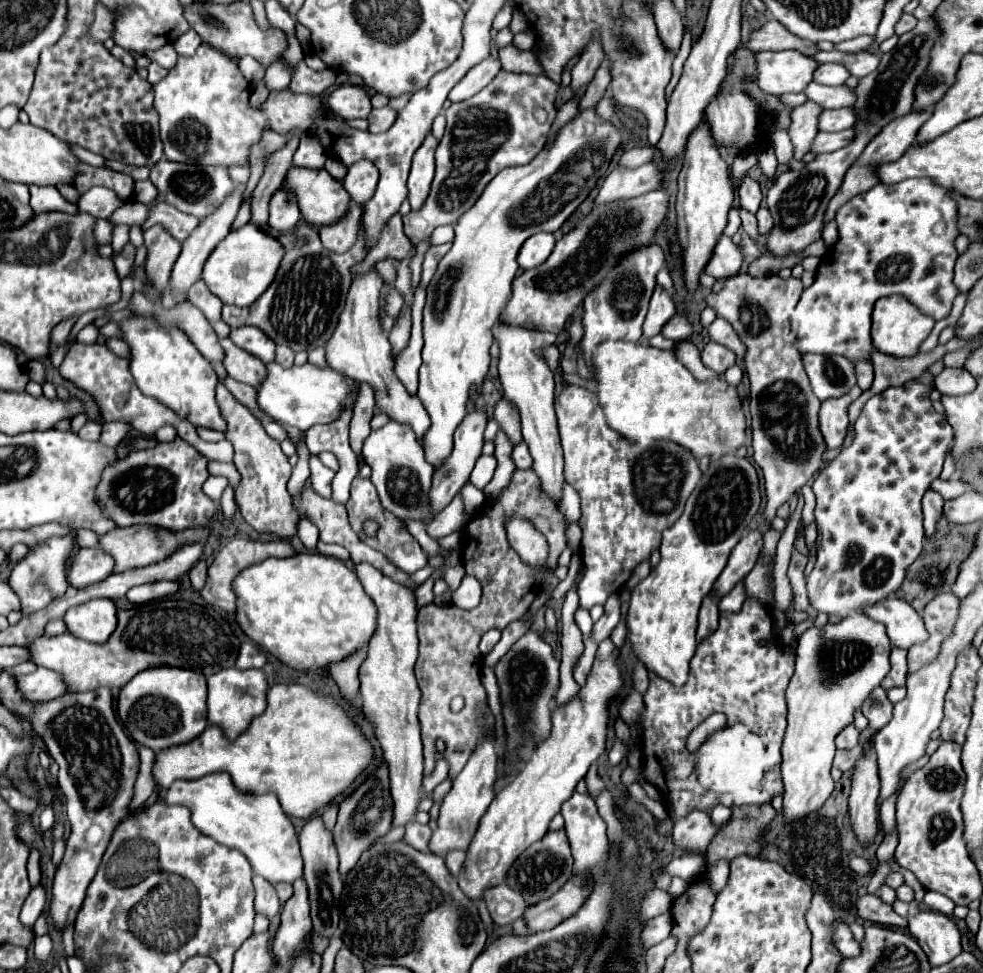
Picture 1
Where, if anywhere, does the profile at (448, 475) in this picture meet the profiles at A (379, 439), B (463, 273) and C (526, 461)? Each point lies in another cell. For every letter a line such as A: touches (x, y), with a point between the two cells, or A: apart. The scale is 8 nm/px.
A: touches (428, 494)
B: touches (453, 439)
C: apart

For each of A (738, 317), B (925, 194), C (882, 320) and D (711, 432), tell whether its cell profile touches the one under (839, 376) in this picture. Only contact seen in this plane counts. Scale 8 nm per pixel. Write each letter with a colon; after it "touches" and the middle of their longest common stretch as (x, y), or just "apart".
A: touches (809, 380)
B: touches (830, 354)
C: apart
D: apart

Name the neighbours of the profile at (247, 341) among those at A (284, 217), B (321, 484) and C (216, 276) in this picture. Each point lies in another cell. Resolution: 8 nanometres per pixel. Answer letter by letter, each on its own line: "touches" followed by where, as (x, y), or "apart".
A: apart
B: apart
C: apart

